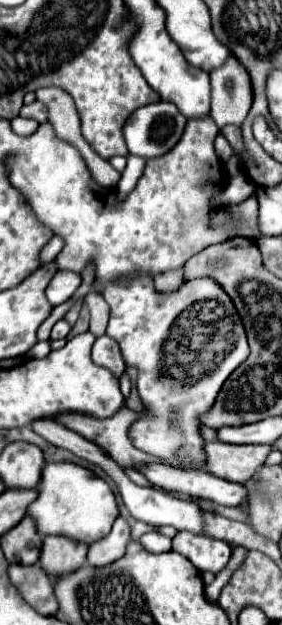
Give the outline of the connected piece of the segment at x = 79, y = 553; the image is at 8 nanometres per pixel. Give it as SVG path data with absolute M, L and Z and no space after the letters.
M45 536L39 556L39 566L51 576L59 578L79 570L85 564L87 546L61 536Z

